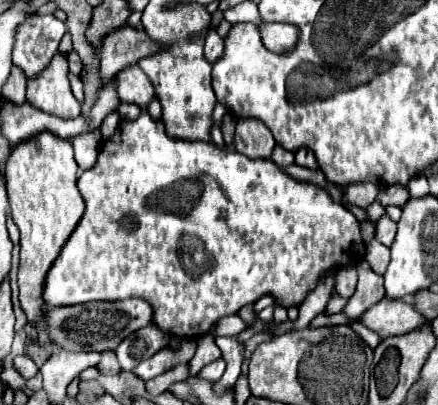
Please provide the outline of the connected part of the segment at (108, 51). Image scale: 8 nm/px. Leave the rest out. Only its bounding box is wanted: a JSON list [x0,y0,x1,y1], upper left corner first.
[100,25,156,83]

